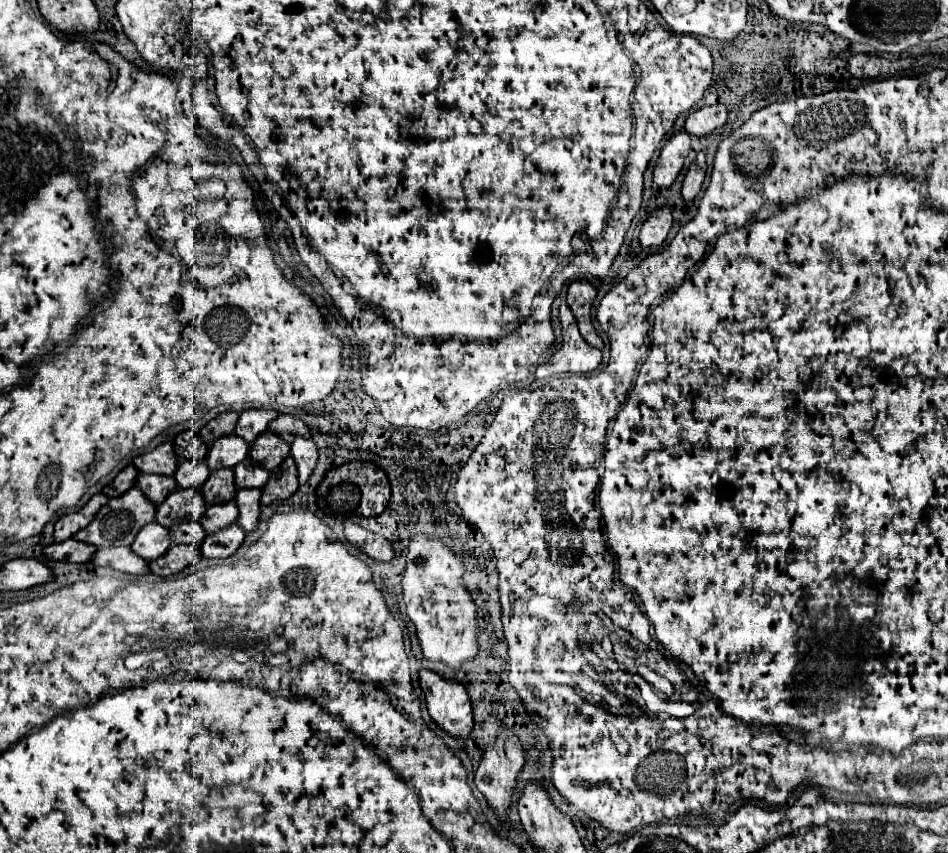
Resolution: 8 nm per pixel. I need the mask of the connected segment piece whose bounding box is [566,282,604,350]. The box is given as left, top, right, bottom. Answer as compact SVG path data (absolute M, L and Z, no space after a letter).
M572 282L570 288L568 288L568 294L566 294L566 302L570 306L570 310L574 312L576 320L578 320L578 328L580 328L580 334L584 336L584 340L594 346L594 348L600 348L604 346L602 338L598 336L598 332L594 330L594 324L592 324L592 304L594 304L594 298L596 298L596 288L588 282Z

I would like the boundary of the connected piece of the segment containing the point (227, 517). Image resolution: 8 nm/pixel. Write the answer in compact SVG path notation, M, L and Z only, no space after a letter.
M230 500L226 504L208 506L202 520L200 520L200 524L208 534L212 534L212 532L218 532L220 528L230 526L236 520L236 516L238 516L238 508L236 508L234 500Z

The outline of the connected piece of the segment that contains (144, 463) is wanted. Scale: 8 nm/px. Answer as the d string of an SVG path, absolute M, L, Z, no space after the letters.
M164 442L158 448L154 448L152 452L142 454L142 456L136 456L134 458L134 466L140 472L146 472L146 474L174 476L176 468L178 468L178 462L176 462L176 454L174 454L172 444L170 442Z

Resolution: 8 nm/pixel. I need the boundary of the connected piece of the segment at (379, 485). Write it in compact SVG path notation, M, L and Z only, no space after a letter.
M354 460L328 470L324 480L316 488L316 496L318 496L318 508L324 514L334 516L338 520L360 520L384 512L390 500L390 484L384 470L380 470L376 464Z

